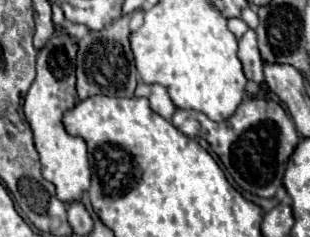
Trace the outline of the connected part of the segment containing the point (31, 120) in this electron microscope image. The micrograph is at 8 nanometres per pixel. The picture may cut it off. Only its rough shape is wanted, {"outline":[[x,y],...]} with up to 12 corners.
{"outline":[[55,27],[23,111],[43,177],[65,203],[89,189],[87,143],[69,135],[77,41]]}

